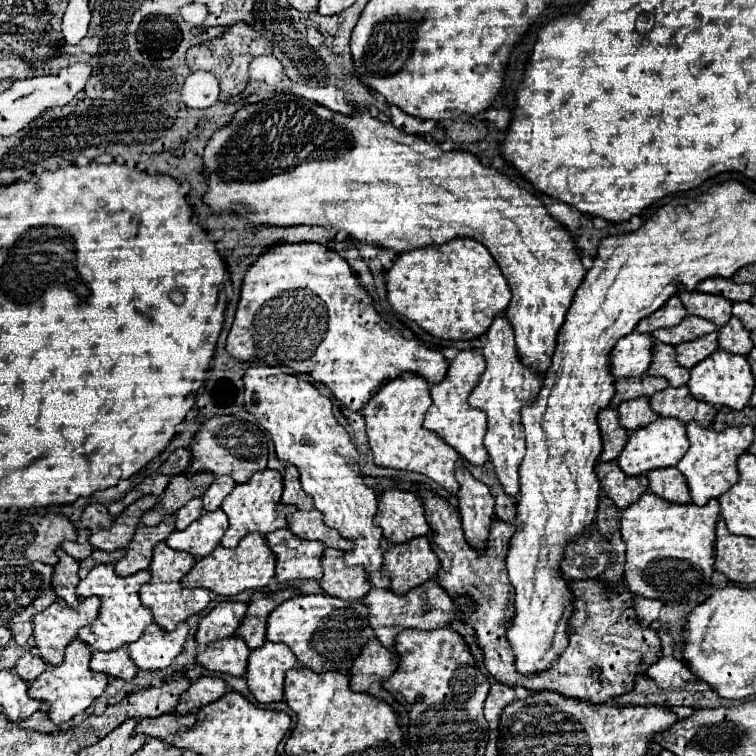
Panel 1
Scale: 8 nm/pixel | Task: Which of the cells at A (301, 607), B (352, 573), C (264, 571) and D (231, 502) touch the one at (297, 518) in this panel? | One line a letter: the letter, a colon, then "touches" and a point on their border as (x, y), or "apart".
A: apart
B: touches (336, 548)
C: apart
D: touches (286, 518)

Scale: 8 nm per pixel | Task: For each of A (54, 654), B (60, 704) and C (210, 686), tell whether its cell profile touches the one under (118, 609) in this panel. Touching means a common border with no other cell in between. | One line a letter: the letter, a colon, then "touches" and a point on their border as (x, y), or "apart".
A: touches (97, 614)
B: touches (85, 642)
C: apart

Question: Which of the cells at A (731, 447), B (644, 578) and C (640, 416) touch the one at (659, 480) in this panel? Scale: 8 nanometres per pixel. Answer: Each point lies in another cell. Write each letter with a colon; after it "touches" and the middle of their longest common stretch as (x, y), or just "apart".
A: touches (685, 482)
B: touches (666, 499)
C: apart

